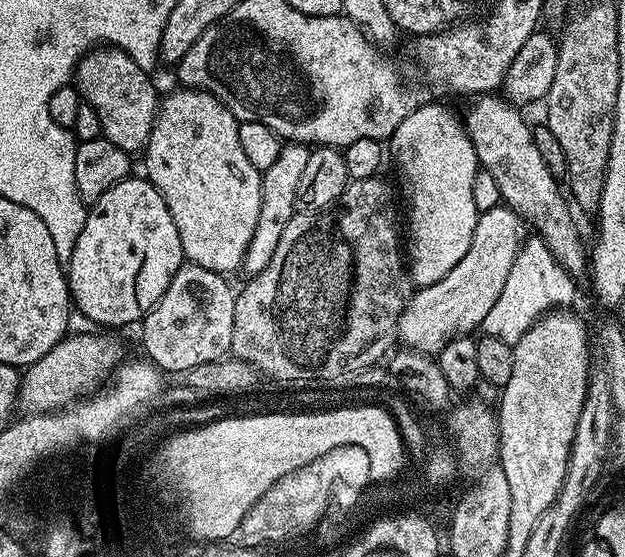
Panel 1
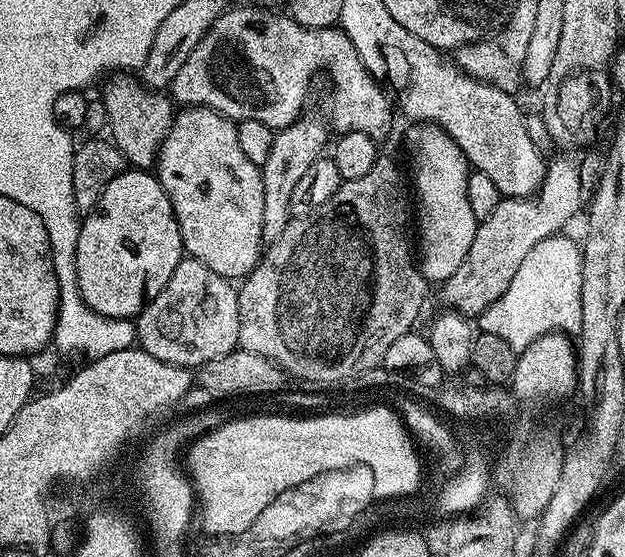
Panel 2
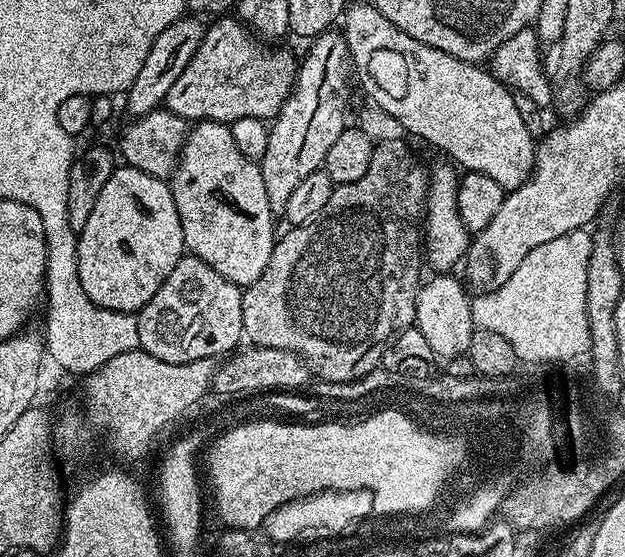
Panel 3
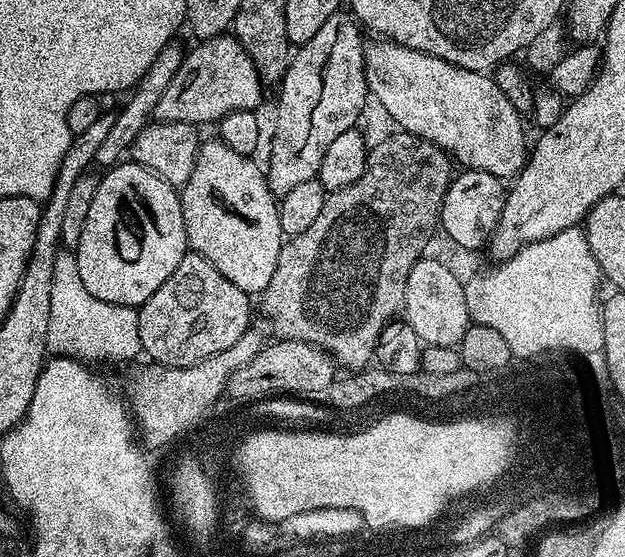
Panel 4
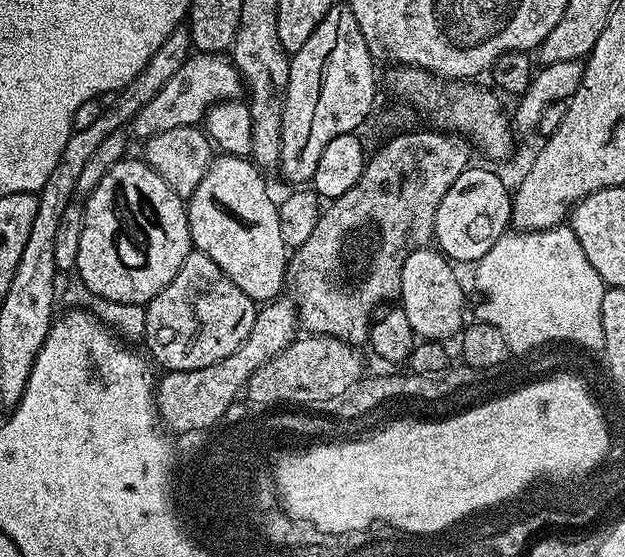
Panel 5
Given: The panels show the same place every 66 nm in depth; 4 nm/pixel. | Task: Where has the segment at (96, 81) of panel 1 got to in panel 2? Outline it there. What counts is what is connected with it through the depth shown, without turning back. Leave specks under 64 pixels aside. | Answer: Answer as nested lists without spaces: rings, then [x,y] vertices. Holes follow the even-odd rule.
[[[132,74],[109,75],[103,84],[102,99],[106,106],[107,131],[110,133],[112,143],[133,169],[151,169],[156,163],[162,142],[172,125],[173,101],[163,91],[145,86]]]

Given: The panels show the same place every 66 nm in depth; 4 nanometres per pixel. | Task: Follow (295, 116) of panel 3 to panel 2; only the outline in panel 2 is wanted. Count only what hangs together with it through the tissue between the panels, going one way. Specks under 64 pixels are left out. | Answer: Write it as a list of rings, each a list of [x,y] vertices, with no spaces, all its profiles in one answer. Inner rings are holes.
[[[301,115],[290,126],[279,129],[274,138],[274,146],[270,146],[270,158],[262,166],[264,185],[262,186],[262,222],[264,223],[265,237],[275,238],[286,230],[286,226],[294,219],[294,186],[298,186],[302,174],[306,169],[314,166],[314,162],[321,159],[320,152],[329,143],[329,125],[320,116]],[[325,124],[325,125],[324,125]],[[328,140],[328,141],[327,141]],[[293,211],[293,212],[292,212]]]

